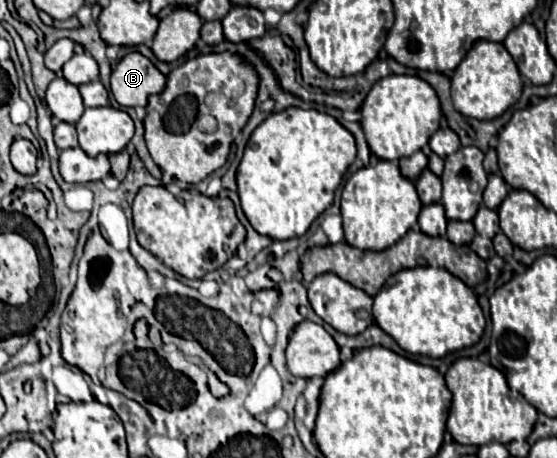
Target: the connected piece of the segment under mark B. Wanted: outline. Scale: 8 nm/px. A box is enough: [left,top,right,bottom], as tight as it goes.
[111,51,165,107]

